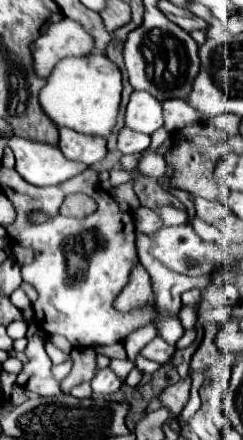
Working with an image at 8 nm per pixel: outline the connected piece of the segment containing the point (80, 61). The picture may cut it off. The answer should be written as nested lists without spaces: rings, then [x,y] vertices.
[[[90,53],[86,57],[68,57],[60,61],[40,91],[40,105],[58,127],[70,127],[78,133],[98,137],[108,137],[114,131],[120,99],[122,73],[116,63],[100,53]]]

